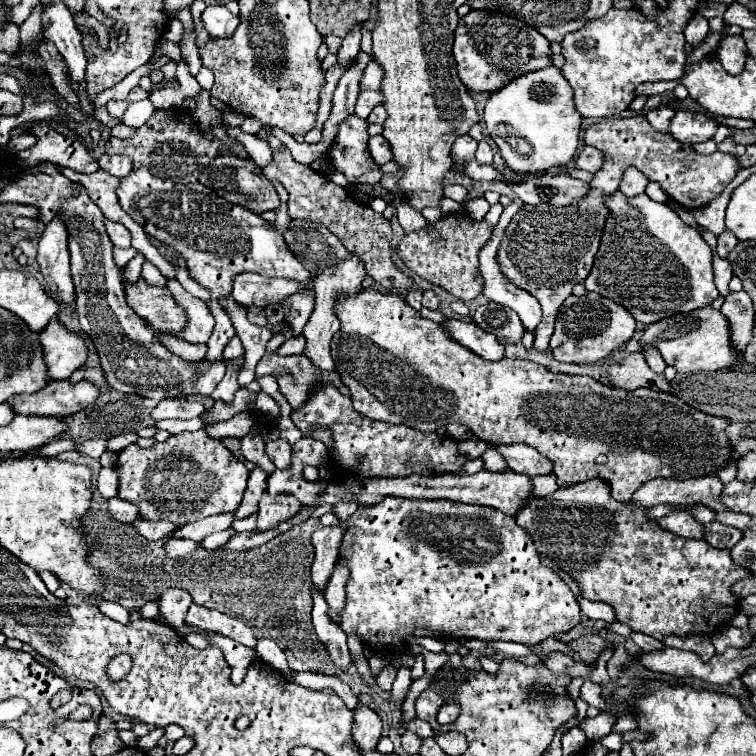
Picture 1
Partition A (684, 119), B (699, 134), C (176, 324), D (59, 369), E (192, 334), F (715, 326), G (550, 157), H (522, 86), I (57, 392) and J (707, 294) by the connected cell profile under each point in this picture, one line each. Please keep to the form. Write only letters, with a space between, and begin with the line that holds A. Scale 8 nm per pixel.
A B
C
D
E
F
G H
I
J

